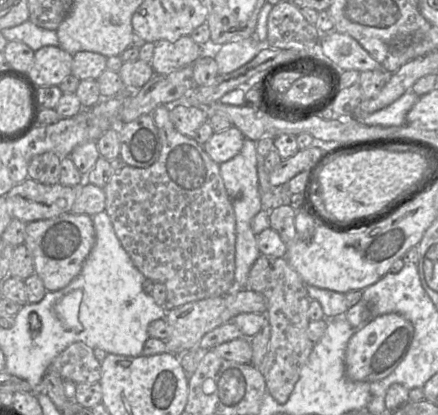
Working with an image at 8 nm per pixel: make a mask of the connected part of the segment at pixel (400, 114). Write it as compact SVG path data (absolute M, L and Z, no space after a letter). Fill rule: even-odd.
M409 90L389 106L363 118L361 123L367 126L381 127L404 125L407 123L406 116L408 112L417 103L419 98L412 90Z

